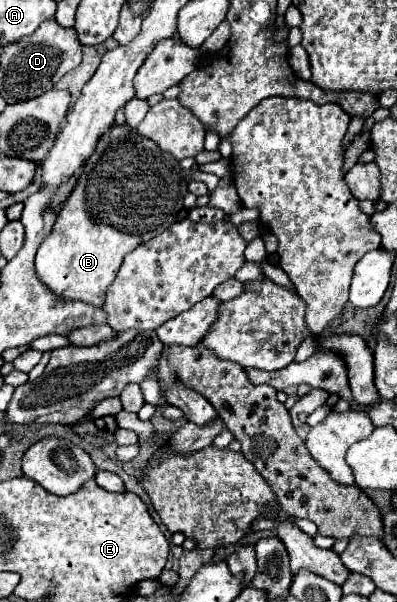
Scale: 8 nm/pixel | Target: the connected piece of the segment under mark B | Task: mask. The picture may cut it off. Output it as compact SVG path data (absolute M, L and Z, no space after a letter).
M113 125L103 139L99 139L95 155L91 155L79 175L77 187L61 205L51 235L37 251L35 269L41 283L63 301L85 301L95 307L103 307L105 291L115 279L123 257L177 221L187 193L187 179L183 175L185 171L179 167L179 161L161 151L151 139L139 137L129 125Z

